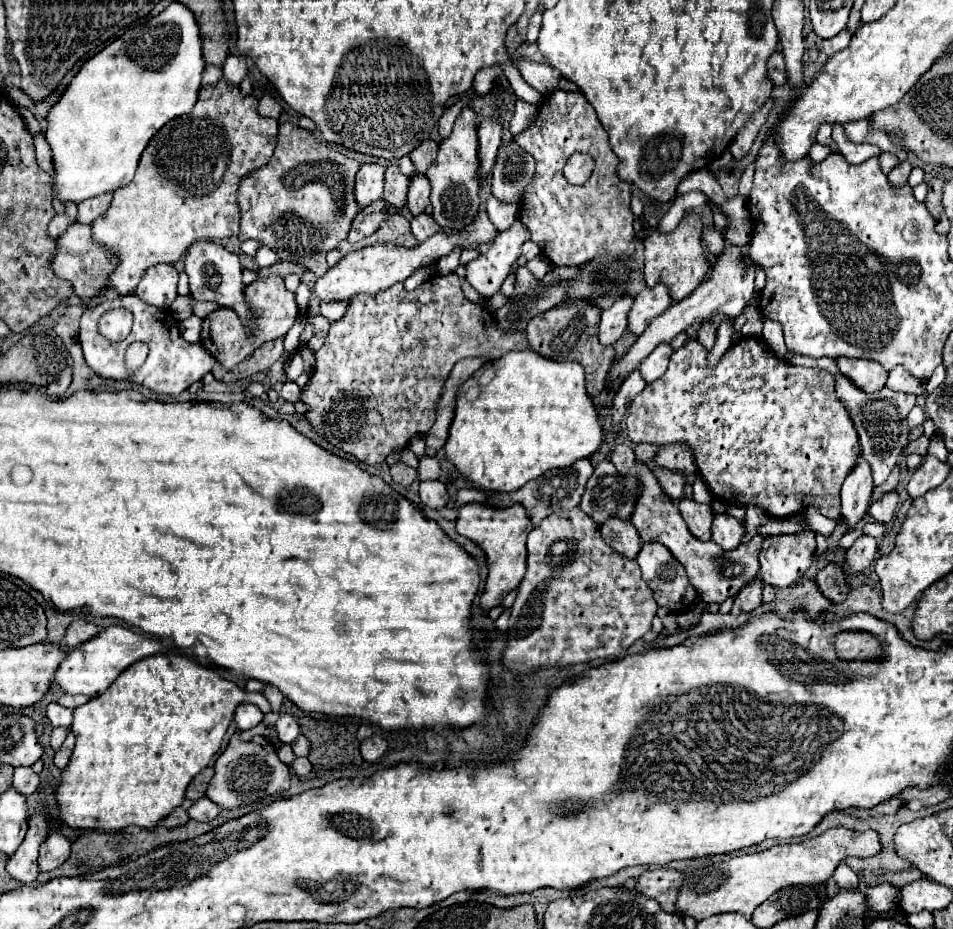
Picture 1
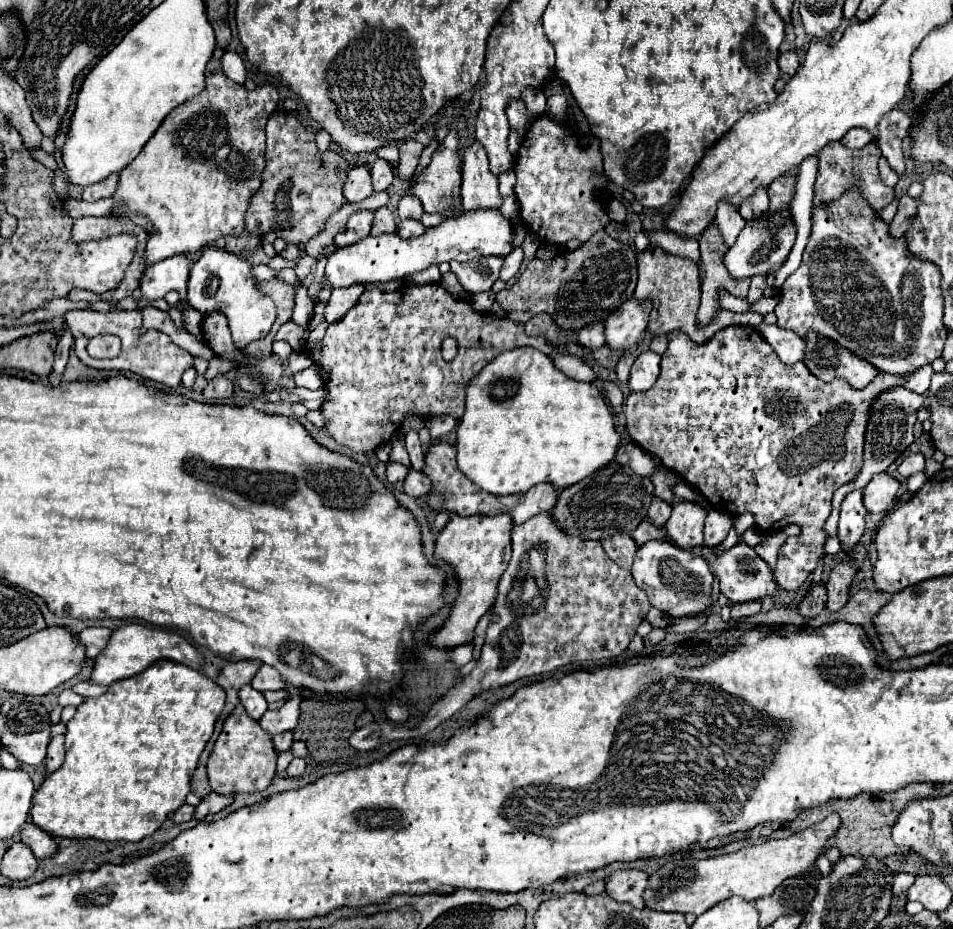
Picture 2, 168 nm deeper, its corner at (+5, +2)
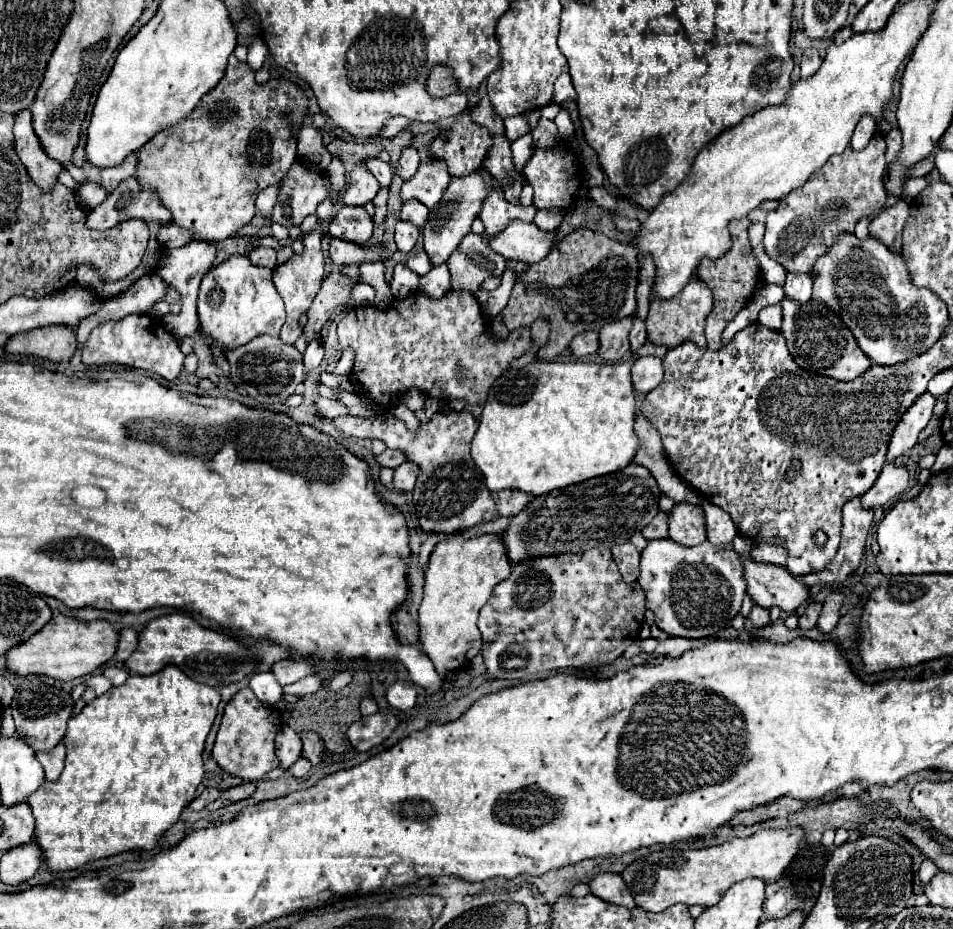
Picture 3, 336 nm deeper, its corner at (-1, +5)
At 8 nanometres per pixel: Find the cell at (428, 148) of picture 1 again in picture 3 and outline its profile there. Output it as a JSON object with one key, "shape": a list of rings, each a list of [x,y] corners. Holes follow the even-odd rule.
{"shape":[[[404,147],[404,149],[402,149],[402,157],[400,157],[398,175],[406,181],[406,179],[410,179],[410,177],[416,173],[418,165],[420,165],[420,155],[418,155],[418,151],[416,151],[414,147]]]}

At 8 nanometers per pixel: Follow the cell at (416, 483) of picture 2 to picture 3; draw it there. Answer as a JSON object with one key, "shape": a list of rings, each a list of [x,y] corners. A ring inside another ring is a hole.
{"shape":[[[406,461],[402,463],[400,467],[394,469],[394,487],[400,489],[400,491],[412,491],[416,487],[416,479],[418,479],[418,473],[420,473],[420,467],[416,467],[416,463],[412,461]]]}

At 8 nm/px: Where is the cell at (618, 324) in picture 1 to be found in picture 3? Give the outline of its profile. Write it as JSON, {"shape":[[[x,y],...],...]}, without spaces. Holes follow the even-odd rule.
{"shape":[[[586,331],[586,333],[580,333],[576,335],[576,339],[572,341],[572,353],[576,357],[584,357],[584,355],[592,355],[596,353],[600,347],[598,343],[598,333],[596,331]]]}

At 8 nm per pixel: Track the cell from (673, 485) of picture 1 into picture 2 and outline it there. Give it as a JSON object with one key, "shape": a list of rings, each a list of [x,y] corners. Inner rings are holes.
{"shape":[[[654,498],[654,500],[652,500],[652,506],[648,508],[648,516],[646,516],[646,520],[652,522],[654,526],[662,528],[662,526],[666,524],[666,518],[670,518],[670,508],[672,508],[670,504],[666,504],[666,502]]]}

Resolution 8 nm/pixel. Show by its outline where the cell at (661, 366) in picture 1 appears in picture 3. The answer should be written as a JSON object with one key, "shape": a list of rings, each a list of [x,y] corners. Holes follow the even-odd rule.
{"shape":[[[640,357],[634,367],[632,367],[632,383],[634,389],[640,393],[648,393],[652,391],[664,377],[664,369],[662,369],[662,359],[658,357]]]}

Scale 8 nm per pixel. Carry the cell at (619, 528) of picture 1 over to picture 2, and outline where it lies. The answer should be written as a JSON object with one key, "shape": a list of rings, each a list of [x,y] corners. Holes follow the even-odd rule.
{"shape":[[[614,534],[612,538],[602,540],[602,548],[618,566],[630,570],[636,554],[636,542],[630,538],[630,534]]]}

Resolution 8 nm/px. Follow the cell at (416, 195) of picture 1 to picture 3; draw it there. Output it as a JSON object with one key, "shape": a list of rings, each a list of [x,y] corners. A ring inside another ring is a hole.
{"shape":[[[416,199],[406,201],[404,207],[402,207],[400,217],[402,217],[402,221],[410,221],[410,223],[422,227],[426,223],[426,219],[428,219],[428,207],[424,203],[416,201]]]}

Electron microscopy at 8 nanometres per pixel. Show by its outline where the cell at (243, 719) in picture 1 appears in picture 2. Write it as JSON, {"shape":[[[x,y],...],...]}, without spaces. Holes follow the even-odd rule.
{"shape":[[[250,684],[242,686],[242,690],[240,690],[240,702],[244,704],[246,712],[248,712],[254,720],[260,720],[262,714],[268,710],[268,702],[266,702],[264,694],[258,692],[258,690],[254,690]]]}

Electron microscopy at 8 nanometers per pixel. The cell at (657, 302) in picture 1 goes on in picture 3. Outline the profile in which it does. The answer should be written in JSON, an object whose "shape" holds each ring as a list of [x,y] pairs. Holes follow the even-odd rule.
{"shape":[[[634,315],[618,319],[618,321],[612,321],[612,323],[608,323],[608,325],[604,325],[600,329],[600,349],[598,349],[598,355],[602,359],[618,363],[624,357],[624,353],[630,349],[628,333],[632,329],[632,319],[634,319]]]}

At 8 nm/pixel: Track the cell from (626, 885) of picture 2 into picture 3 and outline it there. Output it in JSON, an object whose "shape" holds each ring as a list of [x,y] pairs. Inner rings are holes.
{"shape":[[[600,873],[596,875],[596,879],[590,881],[590,889],[596,897],[608,901],[608,903],[616,903],[616,905],[624,905],[628,909],[634,909],[634,897],[630,895],[624,879],[620,873]]]}

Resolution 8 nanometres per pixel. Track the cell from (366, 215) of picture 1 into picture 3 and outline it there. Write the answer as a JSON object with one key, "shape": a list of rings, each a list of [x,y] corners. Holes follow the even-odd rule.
{"shape":[[[344,205],[336,217],[328,225],[328,233],[336,239],[354,241],[358,245],[364,245],[372,237],[372,217],[366,213],[364,207],[348,207]]]}

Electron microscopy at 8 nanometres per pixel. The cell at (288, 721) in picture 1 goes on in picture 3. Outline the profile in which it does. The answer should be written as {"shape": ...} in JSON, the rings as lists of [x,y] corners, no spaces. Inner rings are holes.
{"shape":[[[284,725],[276,735],[276,755],[280,759],[280,765],[288,769],[302,753],[302,741],[296,731],[292,731],[288,725]]]}

